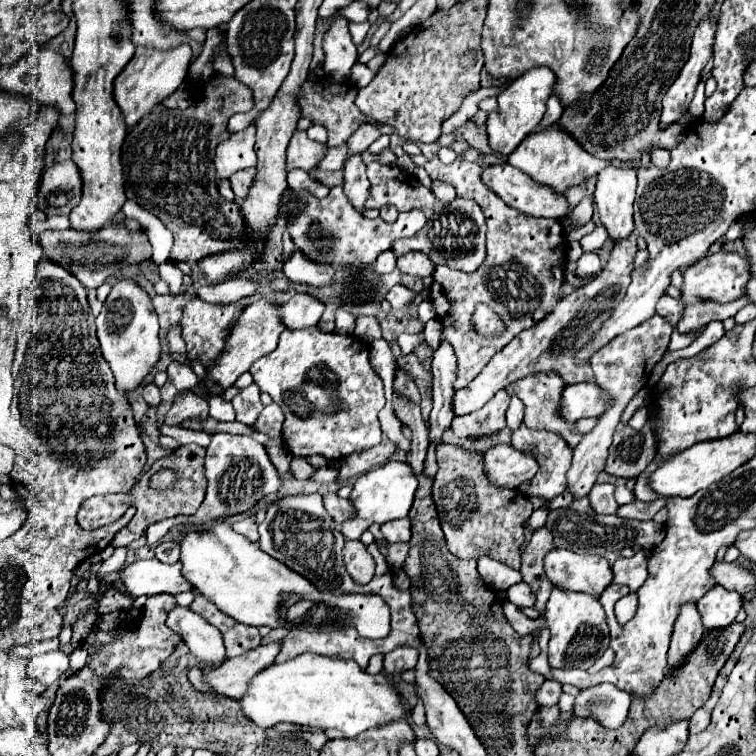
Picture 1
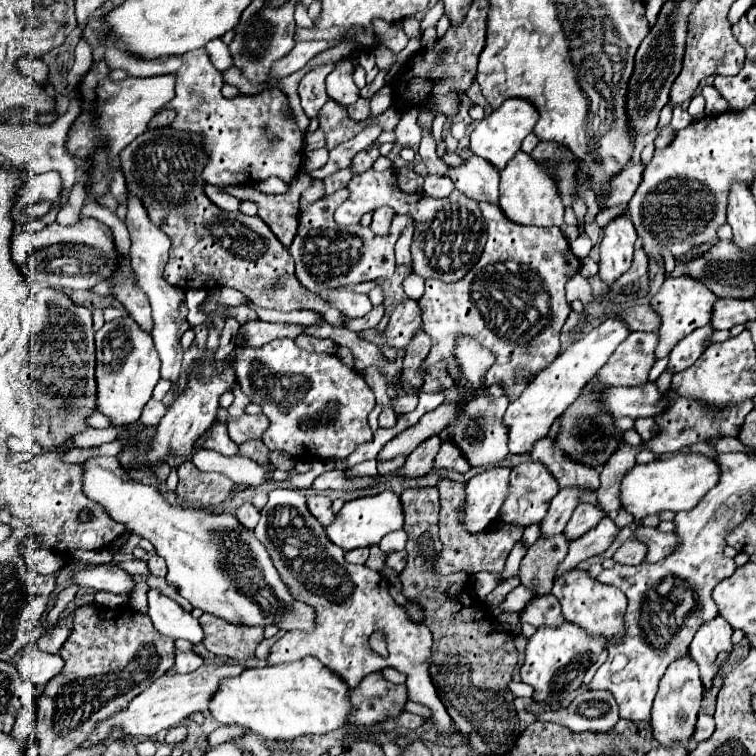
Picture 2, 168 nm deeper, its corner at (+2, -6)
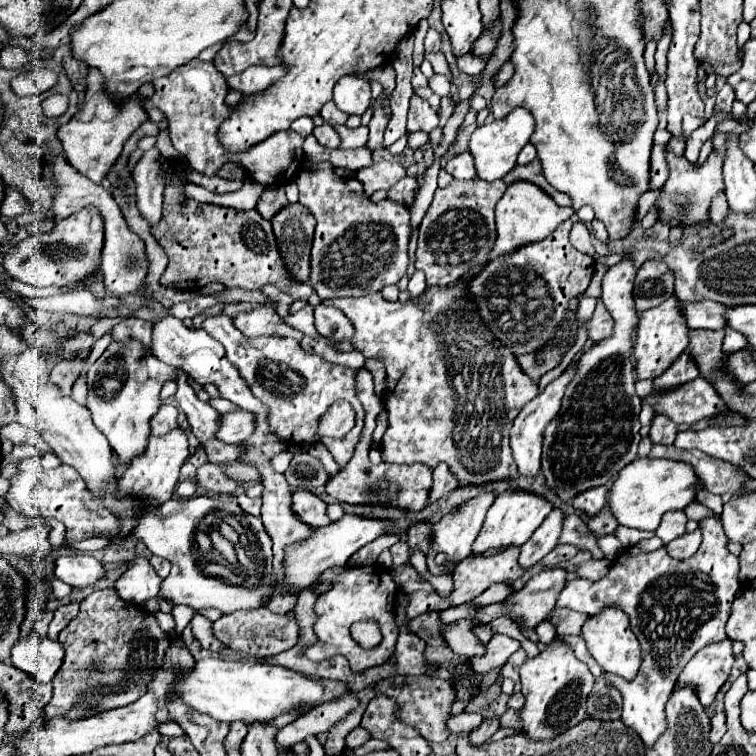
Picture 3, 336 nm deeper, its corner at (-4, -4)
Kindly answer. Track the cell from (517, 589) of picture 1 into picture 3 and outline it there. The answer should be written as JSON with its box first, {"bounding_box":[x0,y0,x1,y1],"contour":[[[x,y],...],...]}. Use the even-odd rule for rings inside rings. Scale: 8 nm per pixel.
{"bounding_box":[549,609,587,637],"contour":[[[553,609],[549,621],[555,625],[557,635],[565,637],[565,635],[579,635],[585,619],[587,619],[585,613],[577,613],[571,609]]]}

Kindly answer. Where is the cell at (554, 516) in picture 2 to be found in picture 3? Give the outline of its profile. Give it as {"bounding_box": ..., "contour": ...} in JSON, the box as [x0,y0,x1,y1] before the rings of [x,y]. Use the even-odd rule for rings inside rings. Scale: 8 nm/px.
{"bounding_box":[519,509,563,569],"contour":[[[553,509],[545,521],[539,525],[539,529],[531,535],[531,539],[521,547],[519,563],[521,567],[529,569],[535,563],[539,563],[551,549],[555,549],[561,529],[563,529],[563,509]]]}

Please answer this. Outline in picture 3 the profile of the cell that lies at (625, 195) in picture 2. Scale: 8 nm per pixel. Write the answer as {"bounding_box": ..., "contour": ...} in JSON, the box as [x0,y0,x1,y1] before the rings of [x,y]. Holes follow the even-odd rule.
{"bounding_box":[649,145,669,189],"contour":[[[655,145],[651,151],[651,177],[649,177],[651,185],[649,185],[649,189],[659,189],[659,185],[663,185],[667,181],[667,175],[669,175],[669,169],[667,169],[667,163],[663,157],[663,147]]]}

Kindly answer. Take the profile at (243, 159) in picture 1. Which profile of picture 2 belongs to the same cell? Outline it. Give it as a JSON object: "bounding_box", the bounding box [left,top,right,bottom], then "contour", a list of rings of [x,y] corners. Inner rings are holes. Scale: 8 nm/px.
{"bounding_box":[105,39,303,185],"contour":[[[105,39],[105,63],[109,69],[125,69],[131,77],[175,75],[175,97],[165,109],[175,111],[173,129],[203,135],[203,149],[209,157],[201,177],[209,185],[243,185],[257,183],[269,177],[291,181],[303,165],[303,139],[297,123],[285,117],[287,97],[279,89],[267,89],[259,95],[225,98],[221,95],[223,75],[213,67],[205,49],[185,53],[185,59],[155,59],[139,61],[115,47],[115,39]],[[261,119],[261,125],[259,125]],[[271,137],[277,137],[273,143]]]}

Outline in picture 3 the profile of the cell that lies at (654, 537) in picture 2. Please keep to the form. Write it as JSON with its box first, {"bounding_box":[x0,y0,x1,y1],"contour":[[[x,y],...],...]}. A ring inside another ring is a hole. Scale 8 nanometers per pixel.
{"bounding_box":[665,531,701,559],"contour":[[[693,531],[693,533],[683,533],[681,537],[673,539],[671,543],[665,545],[667,553],[673,557],[673,559],[689,559],[697,547],[701,543],[701,531]]]}

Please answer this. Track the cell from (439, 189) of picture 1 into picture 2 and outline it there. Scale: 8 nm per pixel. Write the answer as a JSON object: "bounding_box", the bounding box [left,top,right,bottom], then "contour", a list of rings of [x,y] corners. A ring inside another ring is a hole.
{"bounding_box":[423,175,453,197],"contour":[[[427,175],[423,191],[429,197],[445,197],[453,191],[453,181],[449,177],[437,177],[437,175]]]}

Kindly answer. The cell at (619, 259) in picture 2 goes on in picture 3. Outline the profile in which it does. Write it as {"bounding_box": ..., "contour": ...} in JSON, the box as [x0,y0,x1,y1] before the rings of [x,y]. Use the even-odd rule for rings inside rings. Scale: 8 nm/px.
{"bounding_box":[541,259,641,501],"contour":[[[623,259],[607,269],[601,299],[615,319],[615,333],[613,337],[595,343],[581,357],[577,375],[565,391],[561,411],[545,431],[541,469],[547,485],[551,485],[563,501],[571,501],[583,489],[609,485],[625,465],[637,459],[637,447],[641,441],[641,425],[637,419],[641,399],[635,393],[637,377],[629,355],[633,349],[633,325],[637,321],[631,295],[635,273],[637,267],[631,259]]]}

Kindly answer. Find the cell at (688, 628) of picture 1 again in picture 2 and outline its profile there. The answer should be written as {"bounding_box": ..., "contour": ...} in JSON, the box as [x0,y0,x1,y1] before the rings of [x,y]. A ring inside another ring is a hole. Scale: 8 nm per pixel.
{"bounding_box":[651,655,703,753],"contour":[[[685,655],[683,659],[677,659],[677,663],[669,665],[669,671],[665,671],[659,691],[653,703],[653,713],[651,713],[651,727],[653,727],[653,737],[659,741],[661,747],[673,747],[675,743],[681,743],[687,753],[691,751],[689,741],[695,733],[695,723],[697,723],[697,713],[699,713],[699,703],[703,697],[703,687],[699,679],[697,665]]]}

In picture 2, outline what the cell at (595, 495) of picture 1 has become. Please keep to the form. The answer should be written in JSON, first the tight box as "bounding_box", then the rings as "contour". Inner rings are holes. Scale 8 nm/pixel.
{"bounding_box":[563,503,605,541],"contour":[[[579,503],[563,531],[567,541],[575,541],[577,537],[581,537],[583,533],[591,531],[605,515],[601,515],[601,511],[597,511],[597,505],[589,505],[589,503]]]}

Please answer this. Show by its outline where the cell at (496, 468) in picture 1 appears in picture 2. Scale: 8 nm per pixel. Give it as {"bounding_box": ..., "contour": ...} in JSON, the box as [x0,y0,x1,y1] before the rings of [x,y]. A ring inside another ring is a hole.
{"bounding_box":[459,467,509,533],"contour":[[[493,467],[481,475],[475,475],[465,485],[465,499],[459,521],[469,533],[479,533],[493,523],[501,509],[501,499],[509,491],[509,469]]]}

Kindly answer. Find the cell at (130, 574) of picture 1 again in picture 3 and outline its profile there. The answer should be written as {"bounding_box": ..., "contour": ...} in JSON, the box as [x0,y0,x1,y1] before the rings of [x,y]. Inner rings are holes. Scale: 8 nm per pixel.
{"bounding_box":[55,555,105,587],"contour":[[[67,555],[55,561],[55,577],[71,587],[91,587],[105,577],[101,561],[89,555]]]}

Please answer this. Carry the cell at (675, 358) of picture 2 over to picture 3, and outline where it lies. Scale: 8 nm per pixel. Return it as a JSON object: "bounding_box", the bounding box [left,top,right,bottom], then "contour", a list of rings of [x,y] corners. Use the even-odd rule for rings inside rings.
{"bounding_box":[653,351,699,391],"contour":[[[683,351],[675,359],[675,363],[669,369],[665,369],[665,373],[661,373],[653,383],[655,383],[655,389],[665,391],[697,377],[699,377],[699,367],[695,365],[695,361],[691,361],[691,357],[687,357],[687,351]]]}

